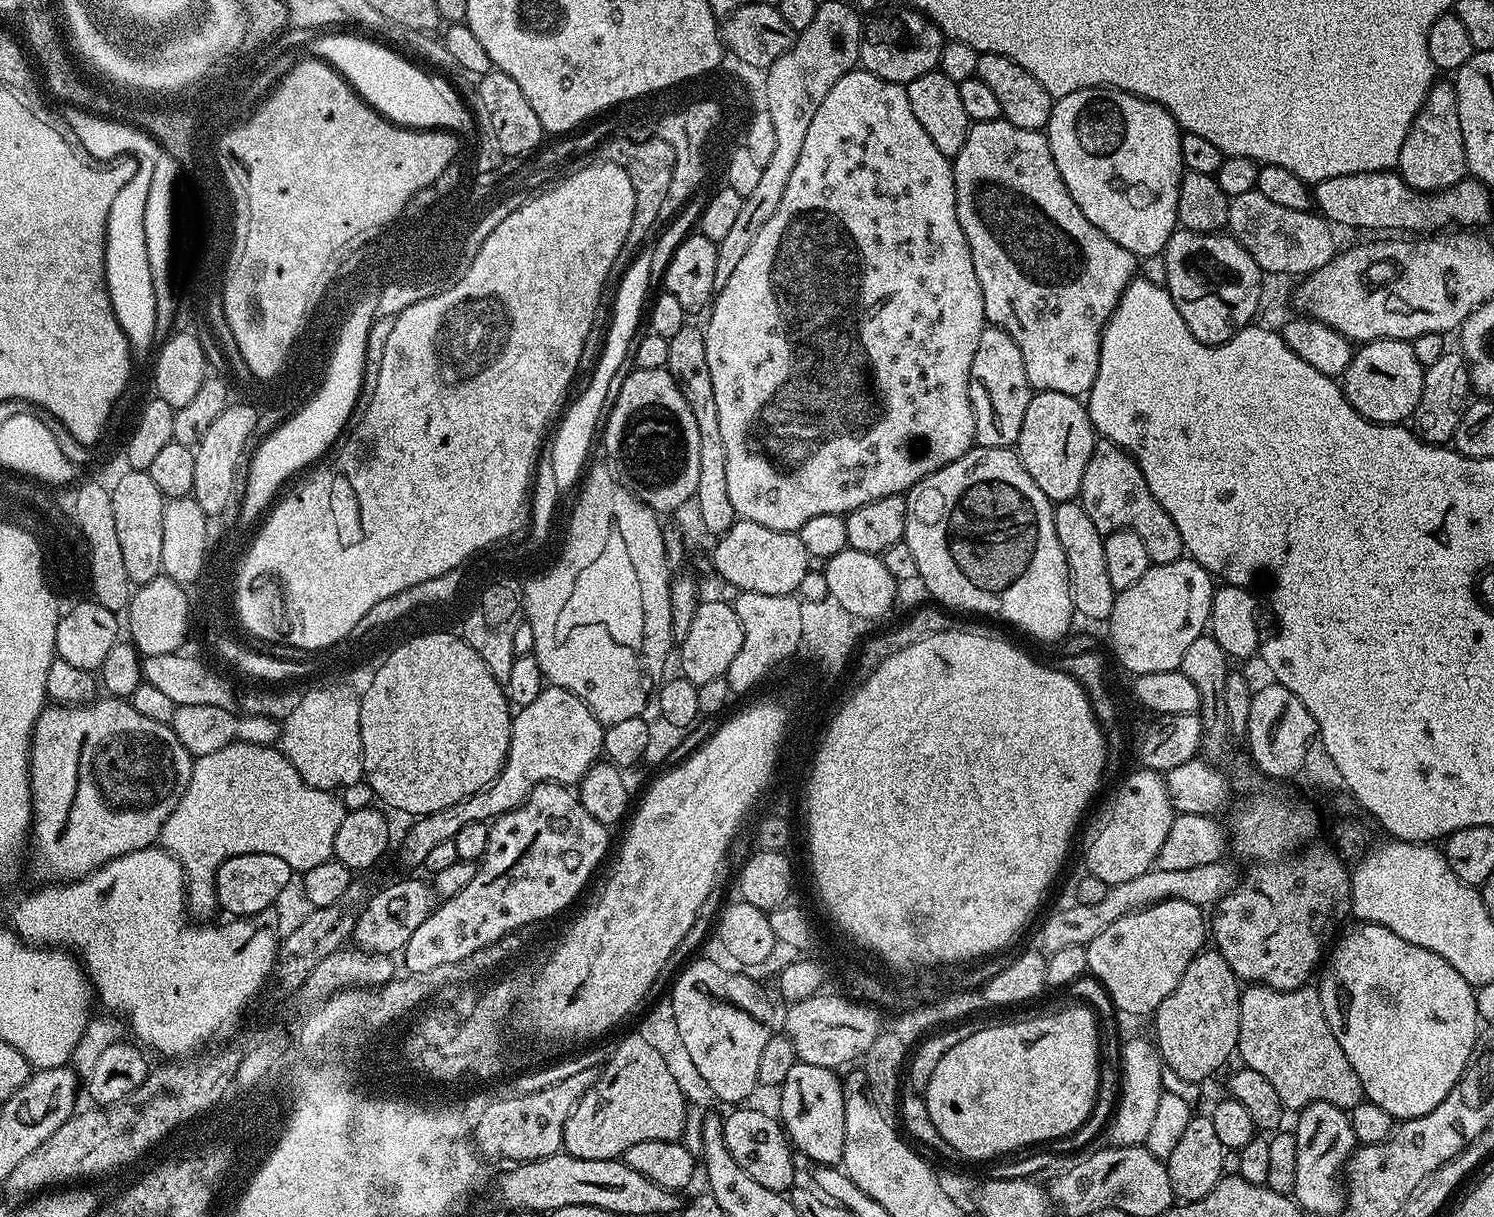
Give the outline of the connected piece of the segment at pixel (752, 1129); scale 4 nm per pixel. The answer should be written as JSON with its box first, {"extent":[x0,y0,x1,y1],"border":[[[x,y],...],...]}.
{"extent":[723,1106,797,1193],"border":[[[736,1106],[731,1109],[729,1116],[723,1117],[726,1150],[730,1150],[734,1162],[759,1182],[766,1190],[787,1193],[797,1183],[796,1164],[792,1161],[794,1149],[777,1117],[760,1108]]]}

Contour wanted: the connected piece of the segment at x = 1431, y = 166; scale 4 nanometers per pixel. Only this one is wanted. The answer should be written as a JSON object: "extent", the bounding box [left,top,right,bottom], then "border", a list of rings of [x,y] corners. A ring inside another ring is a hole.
{"extent":[1398,83,1468,194],"border":[[[1433,83],[1406,134],[1406,142],[1402,142],[1398,174],[1416,192],[1431,194],[1452,188],[1459,180],[1465,179],[1468,172],[1462,122],[1458,122],[1456,90],[1451,83],[1440,83]]]}

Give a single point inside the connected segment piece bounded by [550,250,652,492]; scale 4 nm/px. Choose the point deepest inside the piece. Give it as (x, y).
(571, 444)

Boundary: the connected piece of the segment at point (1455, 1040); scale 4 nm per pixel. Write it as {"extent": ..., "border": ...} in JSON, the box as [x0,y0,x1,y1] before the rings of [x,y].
{"extent":[1318,922,1478,1121],"border":[[[1363,922],[1357,923],[1355,926],[1357,928],[1350,929],[1348,933],[1345,931],[1335,941],[1334,947],[1323,965],[1324,977],[1321,978],[1320,984],[1318,983],[1322,1010],[1326,1014],[1326,1022],[1330,1022],[1330,1030],[1334,1030],[1334,1038],[1338,1038],[1338,1046],[1342,1046],[1342,1054],[1346,1054],[1346,1058],[1350,1058],[1350,1066],[1354,1066],[1354,1074],[1358,1074],[1358,1082],[1362,1082],[1362,1090],[1367,1103],[1376,1104],[1397,1121],[1413,1120],[1430,1114],[1434,1110],[1434,1106],[1441,1104],[1450,1094],[1452,1087],[1459,1082],[1464,1069],[1468,1067],[1468,1059],[1472,1048],[1476,1045],[1478,1035],[1476,994],[1473,985],[1468,984],[1466,978],[1462,978],[1462,974],[1458,974],[1458,970],[1454,970],[1454,966],[1450,966],[1450,962],[1438,958],[1438,954],[1434,954],[1422,946],[1414,946],[1410,942],[1406,942],[1406,938],[1398,938],[1398,934],[1386,930],[1386,926]]]}

